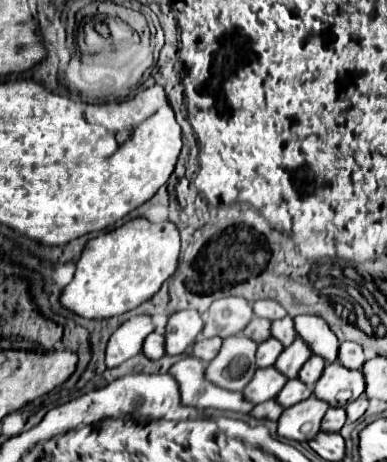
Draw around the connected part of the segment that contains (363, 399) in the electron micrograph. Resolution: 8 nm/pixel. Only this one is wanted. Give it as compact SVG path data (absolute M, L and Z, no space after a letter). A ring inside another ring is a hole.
M361 395L359 399L351 401L351 403L345 407L345 411L347 411L347 421L349 421L349 423L359 421L359 419L365 415L367 407L369 407L369 399L367 399L367 395Z

